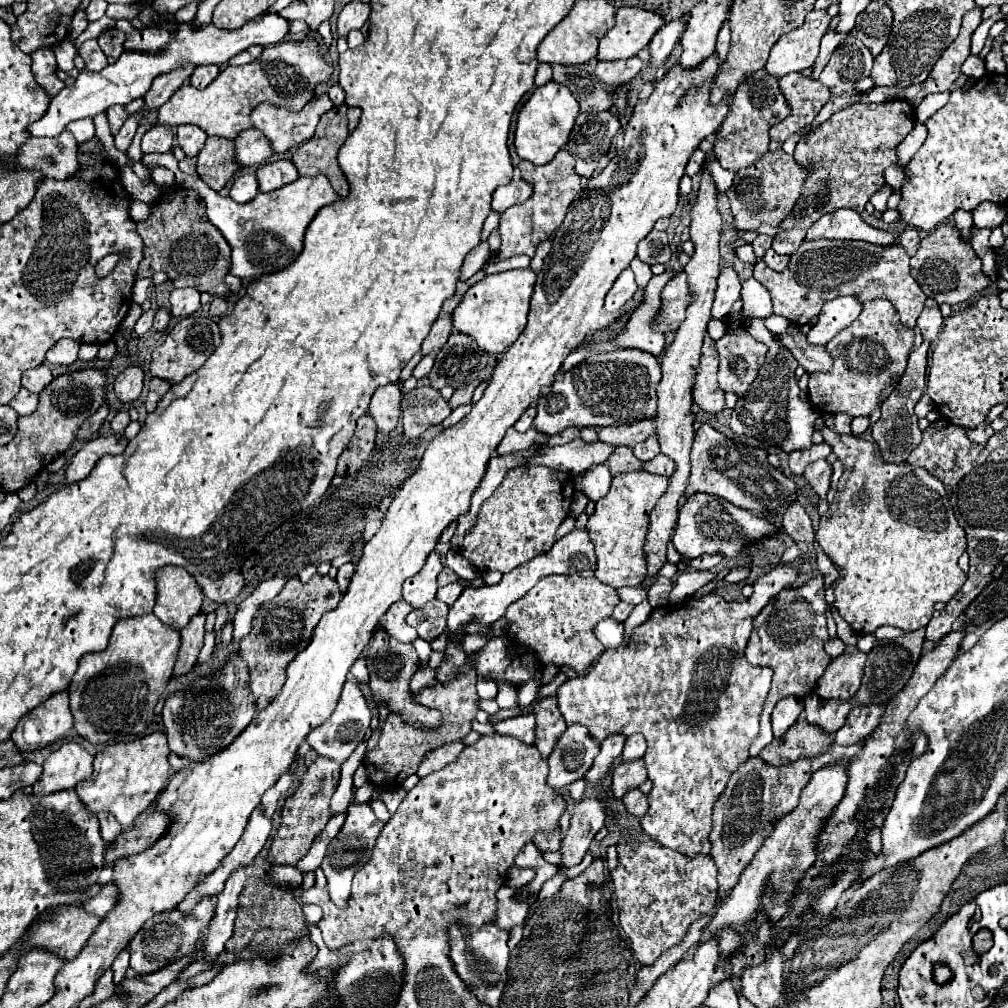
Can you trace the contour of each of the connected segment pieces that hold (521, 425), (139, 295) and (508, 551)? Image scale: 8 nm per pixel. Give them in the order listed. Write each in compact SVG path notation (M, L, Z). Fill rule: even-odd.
M532 404L532 406L530 406L530 408L520 416L520 420L514 424L514 428L516 428L518 432L526 432L526 430L532 426L534 418L536 418L536 406Z
M151 277L136 280L133 286L133 302L141 305L147 299L148 289L151 285Z
M546 466L514 468L506 474L504 482L484 500L478 522L464 536L460 554L476 570L510 572L530 558L544 554L556 542L556 530L570 512L574 498L574 478L566 472Z

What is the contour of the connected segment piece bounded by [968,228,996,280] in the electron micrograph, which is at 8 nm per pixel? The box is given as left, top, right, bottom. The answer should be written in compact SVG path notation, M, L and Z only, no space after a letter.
M970 228L970 236L968 242L972 244L974 252L982 258L984 268L988 268L988 274L992 276L992 280L996 280L996 262L994 262L994 250L988 246L988 238L990 238L990 228Z

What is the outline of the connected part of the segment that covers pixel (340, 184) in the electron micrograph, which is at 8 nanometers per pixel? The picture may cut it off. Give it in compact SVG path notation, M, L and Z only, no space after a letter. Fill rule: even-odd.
M346 104L334 106L332 110L328 110L328 112L320 118L318 128L316 128L316 134L314 134L308 142L304 142L304 144L300 144L298 148L294 148L294 156L292 156L292 162L296 164L300 176L310 176L310 178L312 178L312 176L316 176L316 174L324 174L324 176L328 176L332 188L334 188L340 196L346 196L346 192L348 192L348 182L346 182L346 178L344 178L344 174L342 174L342 170L340 170L340 166L338 166L338 160L336 160L336 154L338 154L340 146L342 146L344 140L348 138L346 110L348 110Z

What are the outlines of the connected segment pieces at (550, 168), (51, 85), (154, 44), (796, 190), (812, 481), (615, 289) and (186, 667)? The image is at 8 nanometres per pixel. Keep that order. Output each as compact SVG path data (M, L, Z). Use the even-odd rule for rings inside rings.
M560 150L556 158L544 166L534 166L532 162L522 160L518 168L522 172L522 178L532 186L532 196L526 202L510 206L508 210L502 212L500 226L498 226L502 238L500 250L490 252L490 258L484 262L482 270L486 270L486 266L490 264L496 264L516 254L534 256L538 244L546 240L562 224L572 200L580 194L580 176L574 170L574 158L566 150Z
M46 50L46 52L34 52L32 56L32 72L34 72L34 78L38 84L44 86L44 90L54 96L62 86L64 82L60 82L56 78L56 58L54 58L54 52L52 50Z
M118 20L116 28L126 34L126 42L124 42L126 50L150 50L150 52L156 52L158 48L164 48L166 40L168 40L168 32L158 28L158 26L136 30L130 20Z
M768 152L742 172L736 172L734 184L728 192L730 210L732 210L732 226L736 232L756 232L766 236L776 236L780 232L780 222L790 214L794 202L802 192L802 180L806 178L806 170L802 170L794 158L786 152Z
M816 460L810 466L806 466L804 470L804 478L806 482L814 488L814 492L822 498L822 503L818 503L818 513L820 516L825 514L829 508L826 503L826 492L830 488L830 476L832 476L832 468L826 464L826 460Z
M626 268L626 270L616 278L616 282L612 284L610 292L606 294L604 310L610 312L610 314L612 314L612 312L618 312L618 310L634 296L636 290L638 290L638 286L636 286L636 282L634 282L634 274L632 274L630 268Z
M196 614L190 620L190 624L180 632L180 652L178 652L178 660L174 666L174 676L184 676L192 670L192 666L198 658L198 652L202 648L204 622L206 622L206 616Z

